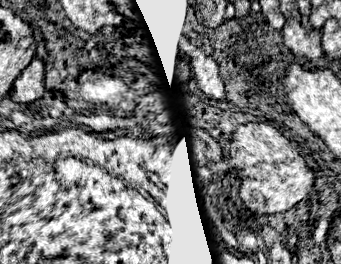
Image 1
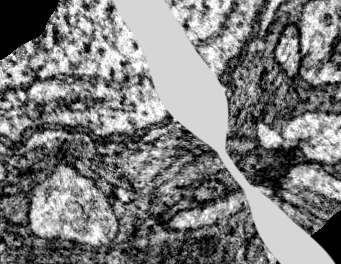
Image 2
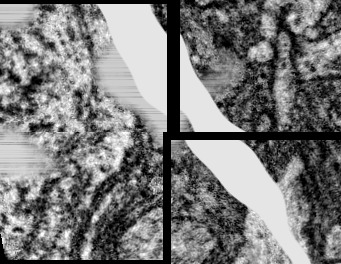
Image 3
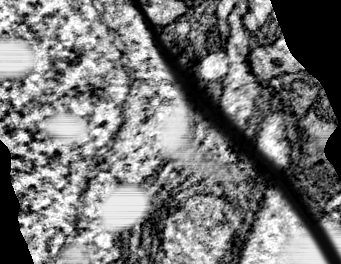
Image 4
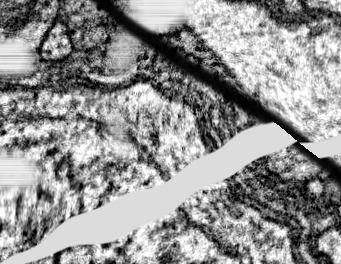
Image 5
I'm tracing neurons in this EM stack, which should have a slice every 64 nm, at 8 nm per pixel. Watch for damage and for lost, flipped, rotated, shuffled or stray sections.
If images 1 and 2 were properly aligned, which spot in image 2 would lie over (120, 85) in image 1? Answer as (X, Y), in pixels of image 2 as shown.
(238, 109)

